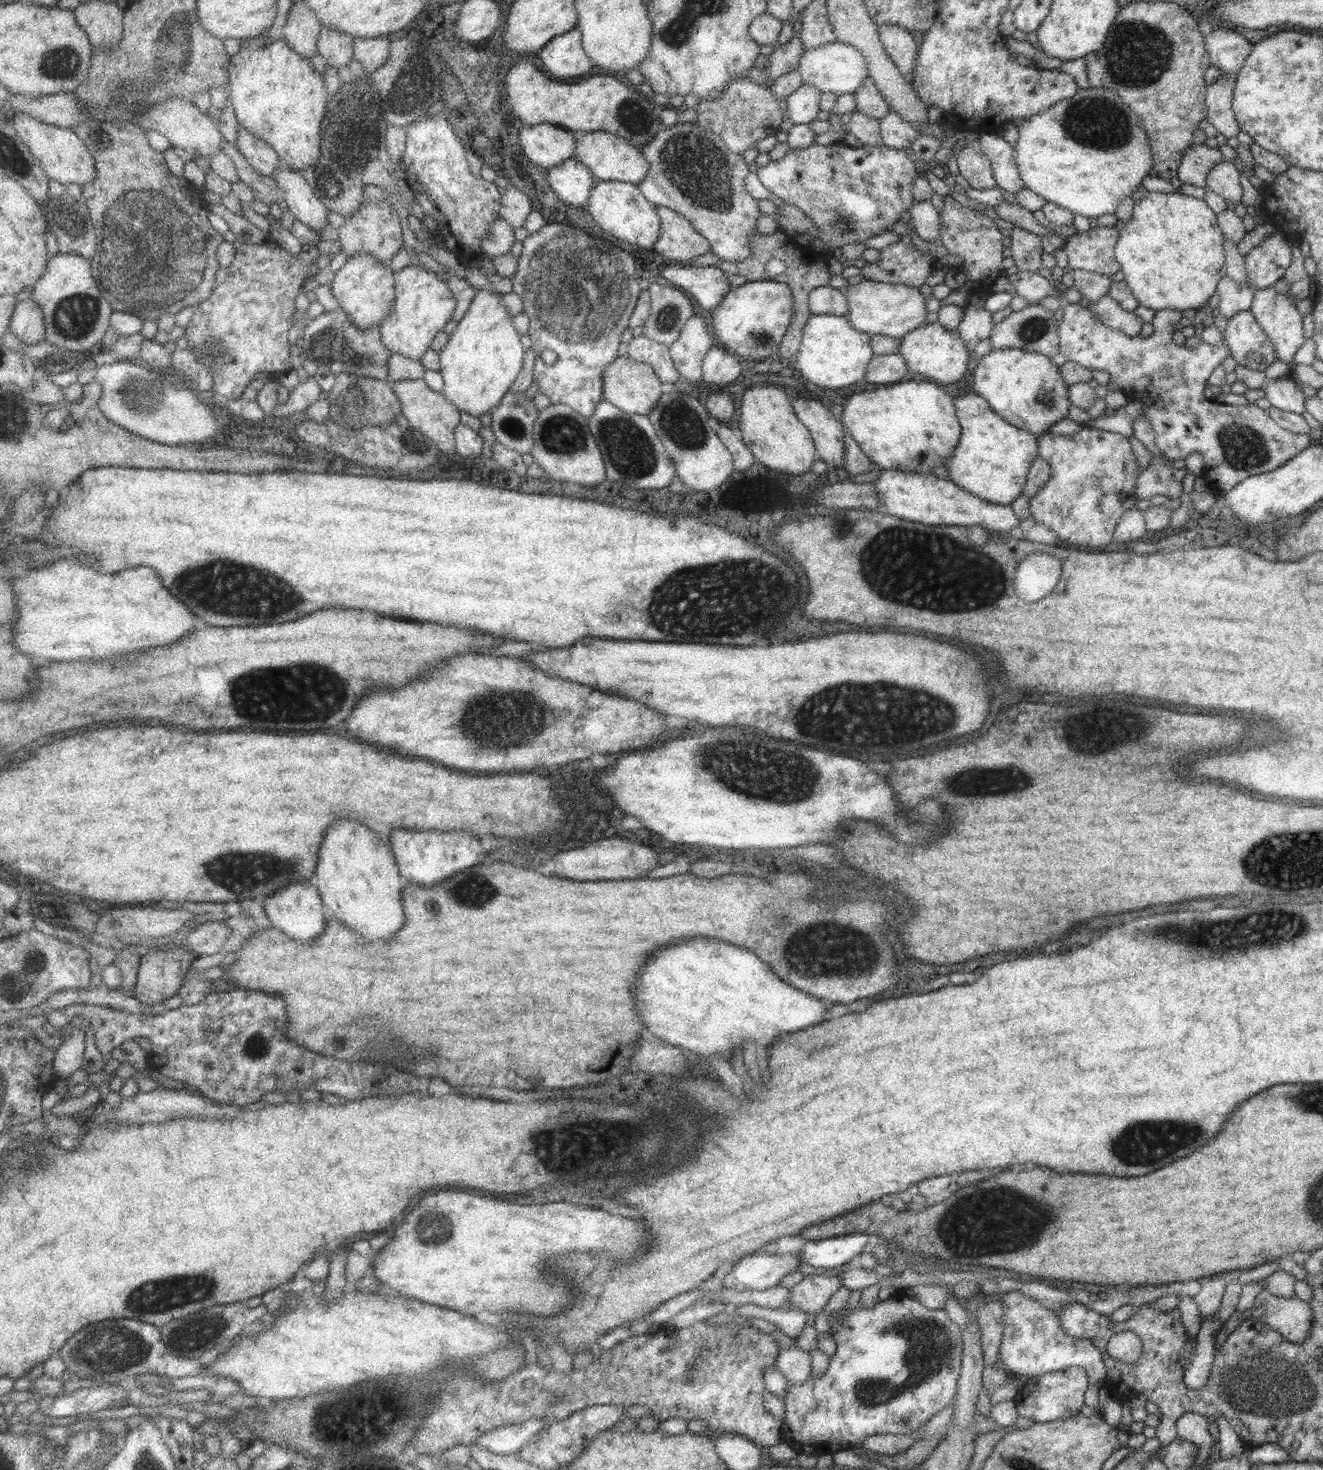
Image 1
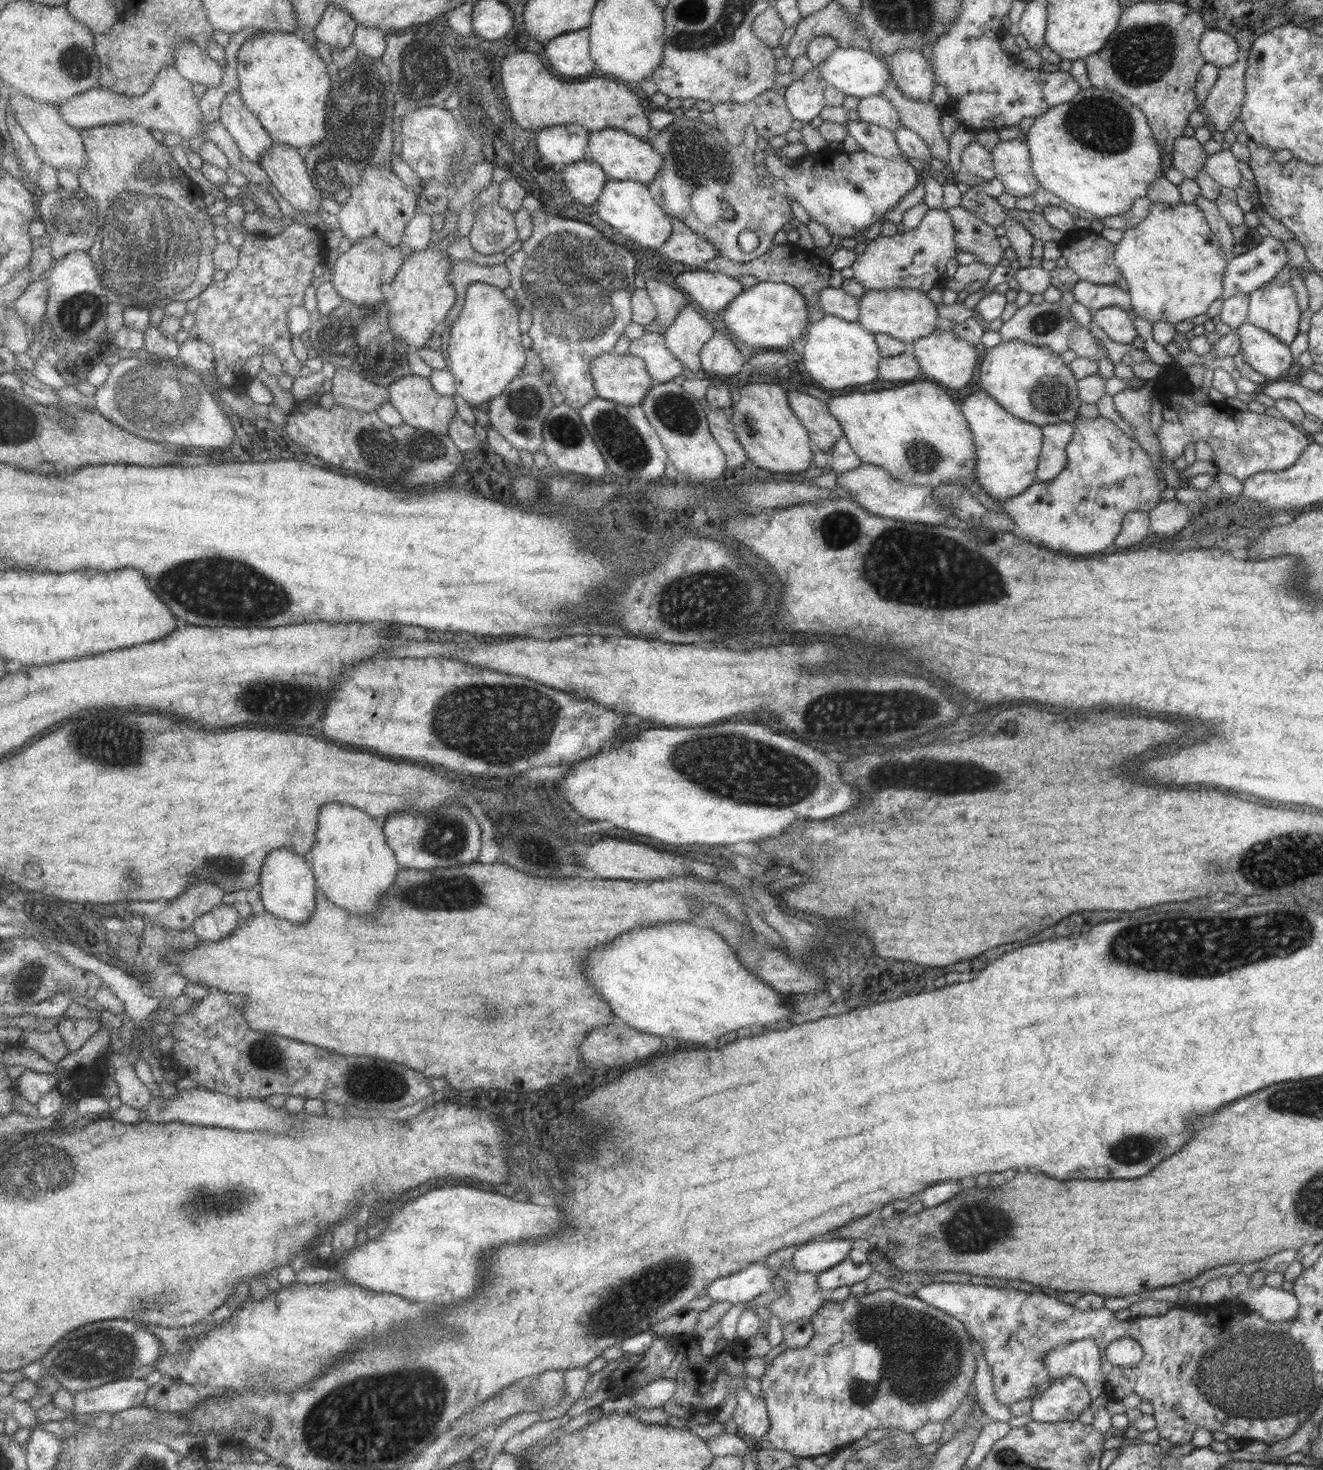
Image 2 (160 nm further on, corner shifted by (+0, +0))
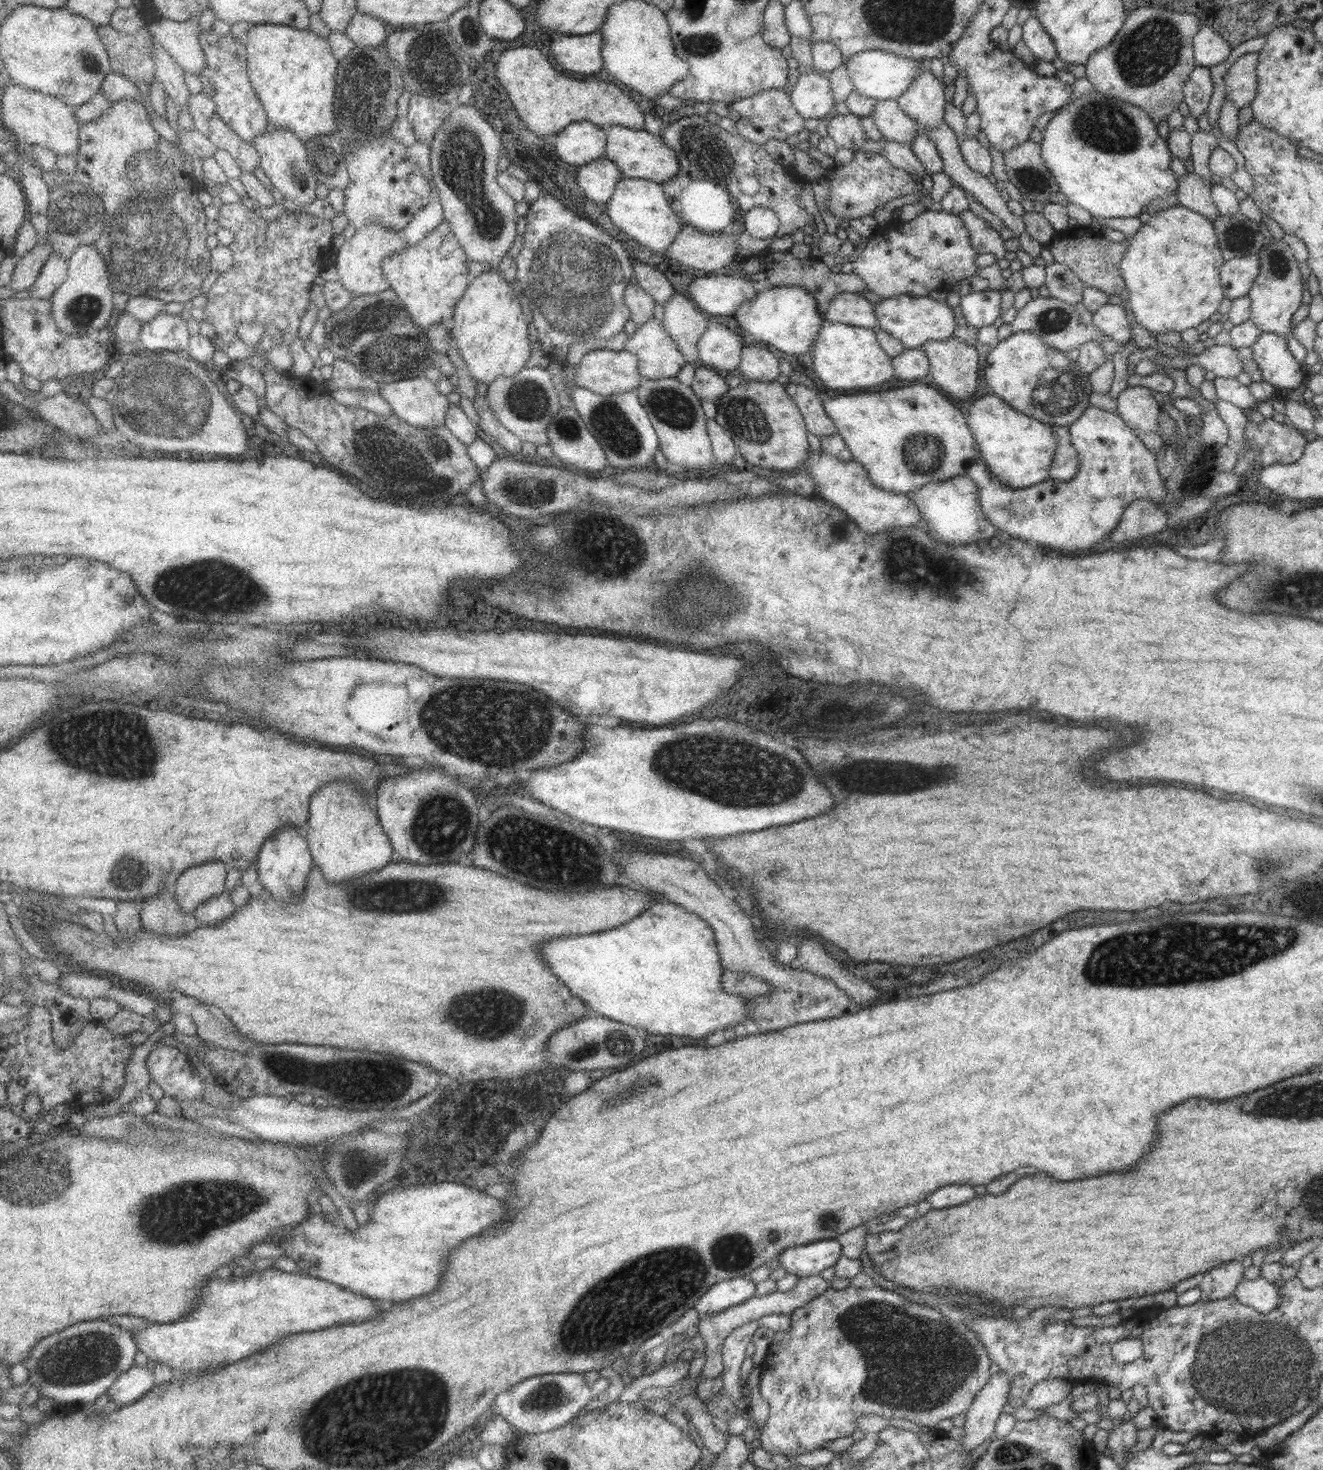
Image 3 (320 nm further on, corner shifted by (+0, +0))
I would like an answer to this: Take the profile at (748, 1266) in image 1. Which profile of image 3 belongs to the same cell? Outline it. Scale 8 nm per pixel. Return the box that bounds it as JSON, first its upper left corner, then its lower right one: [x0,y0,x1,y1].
[694,1276,755,1315]

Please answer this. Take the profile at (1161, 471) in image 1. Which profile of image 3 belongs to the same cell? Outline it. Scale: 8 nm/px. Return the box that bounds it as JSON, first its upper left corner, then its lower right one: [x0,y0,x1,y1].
[1116,386,1160,432]

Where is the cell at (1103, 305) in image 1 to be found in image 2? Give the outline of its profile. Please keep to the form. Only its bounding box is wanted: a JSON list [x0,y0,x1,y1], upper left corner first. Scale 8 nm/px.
[1091,306,1137,344]

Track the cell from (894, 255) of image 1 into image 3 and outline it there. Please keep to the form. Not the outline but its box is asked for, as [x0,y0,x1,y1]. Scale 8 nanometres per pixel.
[852,210,980,298]

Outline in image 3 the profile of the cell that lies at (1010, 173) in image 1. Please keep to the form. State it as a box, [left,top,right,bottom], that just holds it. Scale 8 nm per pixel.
[1002,140,1060,207]

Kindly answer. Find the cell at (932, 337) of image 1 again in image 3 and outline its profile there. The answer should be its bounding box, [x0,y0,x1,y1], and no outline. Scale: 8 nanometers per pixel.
[921,340,979,398]

